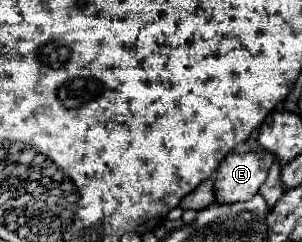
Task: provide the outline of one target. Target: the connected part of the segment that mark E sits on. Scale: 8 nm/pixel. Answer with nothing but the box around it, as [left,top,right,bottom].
[215,149,275,203]

